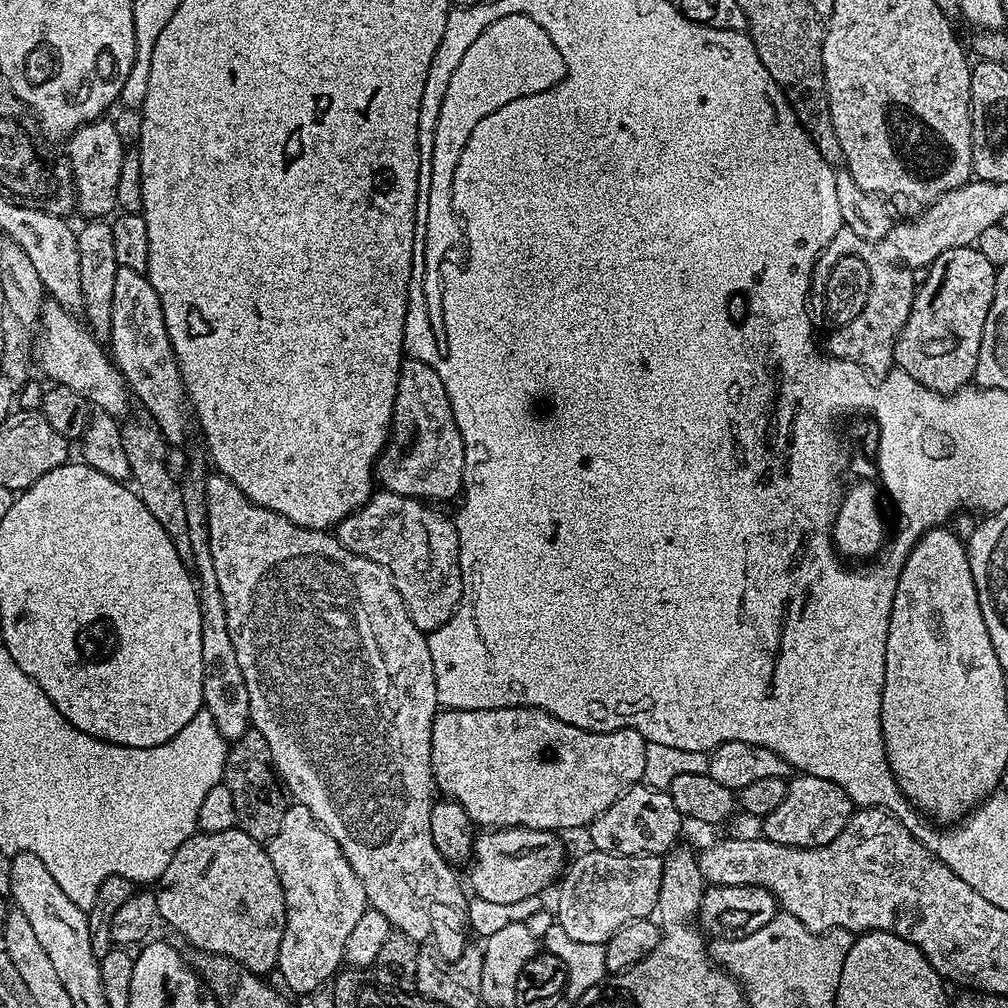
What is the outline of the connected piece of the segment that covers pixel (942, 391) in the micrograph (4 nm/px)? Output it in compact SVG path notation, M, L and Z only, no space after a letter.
M975 246L955 248L954 250L946 250L946 254L938 254L936 261L928 265L926 269L928 277L921 284L919 281L912 298L912 309L908 315L908 320L904 323L904 329L901 330L900 335L896 337L896 345L894 346L894 354L892 355L895 367L899 371L908 374L914 382L918 382L926 390L936 392L939 396L950 396L953 392L965 387L976 374L978 350L982 346L982 330L986 326L986 314L990 314L990 302L994 302L994 286L996 285L997 271L997 265L992 264L990 258L985 258Z

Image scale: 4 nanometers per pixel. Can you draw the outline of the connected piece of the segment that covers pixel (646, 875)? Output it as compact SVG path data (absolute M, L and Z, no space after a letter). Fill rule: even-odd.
M587 851L567 865L555 889L554 920L575 942L603 945L626 922L647 920L656 912L664 862L659 856L608 856Z

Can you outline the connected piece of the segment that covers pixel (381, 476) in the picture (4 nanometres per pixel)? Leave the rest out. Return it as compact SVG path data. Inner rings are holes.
M408 358L401 363L393 398L392 424L394 439L390 438L384 444L384 451L374 465L379 487L416 502L448 500L455 492L457 495L464 482L464 443L440 379L418 358ZM412 432L416 435L413 440Z

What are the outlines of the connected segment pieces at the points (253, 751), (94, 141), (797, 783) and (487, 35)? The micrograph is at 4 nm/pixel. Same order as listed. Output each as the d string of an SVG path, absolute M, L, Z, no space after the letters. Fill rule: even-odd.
M247 728L242 738L235 740L229 747L222 782L234 798L234 814L239 828L255 840L272 840L282 826L282 818L290 800L274 771L270 746L266 746L266 738L262 738L257 728Z
M108 118L92 120L67 137L67 144L66 159L72 168L72 181L76 186L77 211L81 211L87 219L109 217L109 213L117 207L118 180L126 157L119 130Z
M796 774L788 780L786 798L782 798L782 803L763 817L762 836L765 840L791 848L821 848L842 834L853 811L852 799L841 788L834 786L834 782L826 782L826 778L817 776Z
M510 14L490 23L478 34L457 68L448 76L449 86L439 100L436 124L430 132L432 157L424 246L438 246L440 242L450 242L450 246L465 243L464 229L452 209L452 187L458 158L462 158L462 150L470 134L474 134L474 126L500 108L507 108L510 102L524 100L539 92L551 92L565 75L564 59L558 54L558 46L554 46L550 34L546 34L534 18Z

